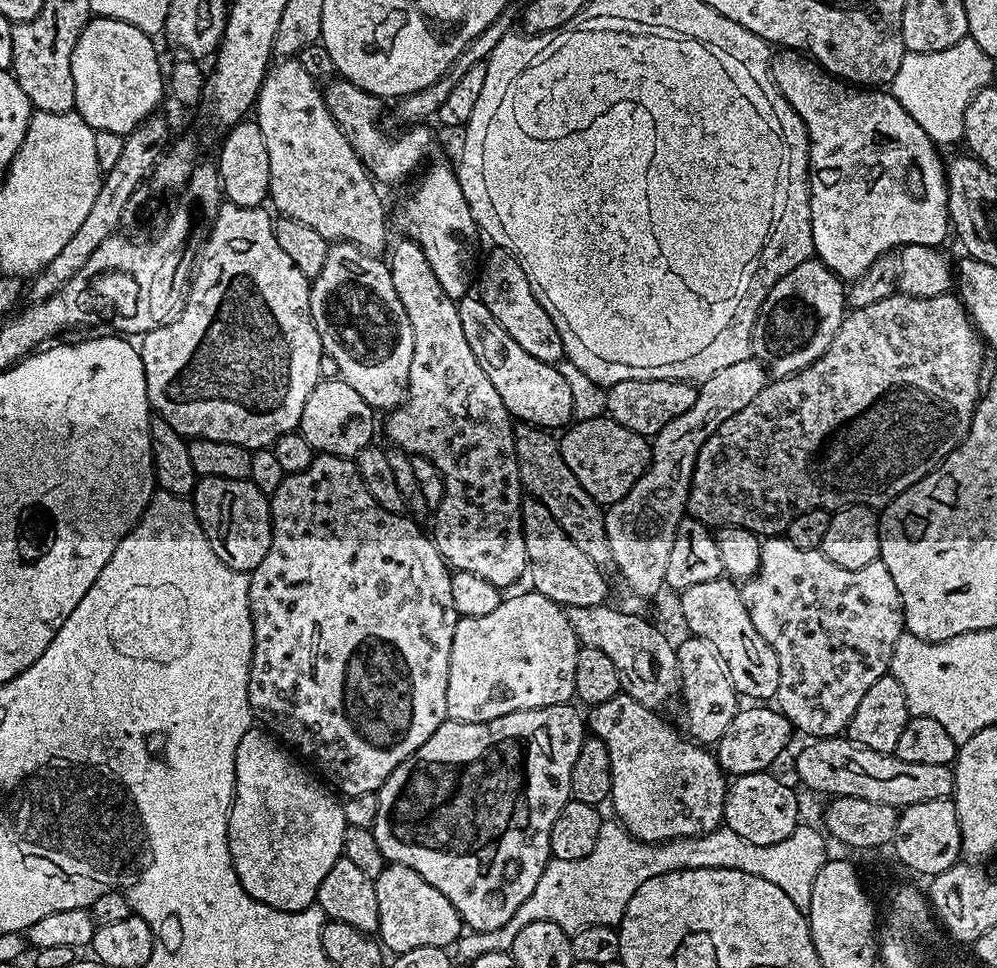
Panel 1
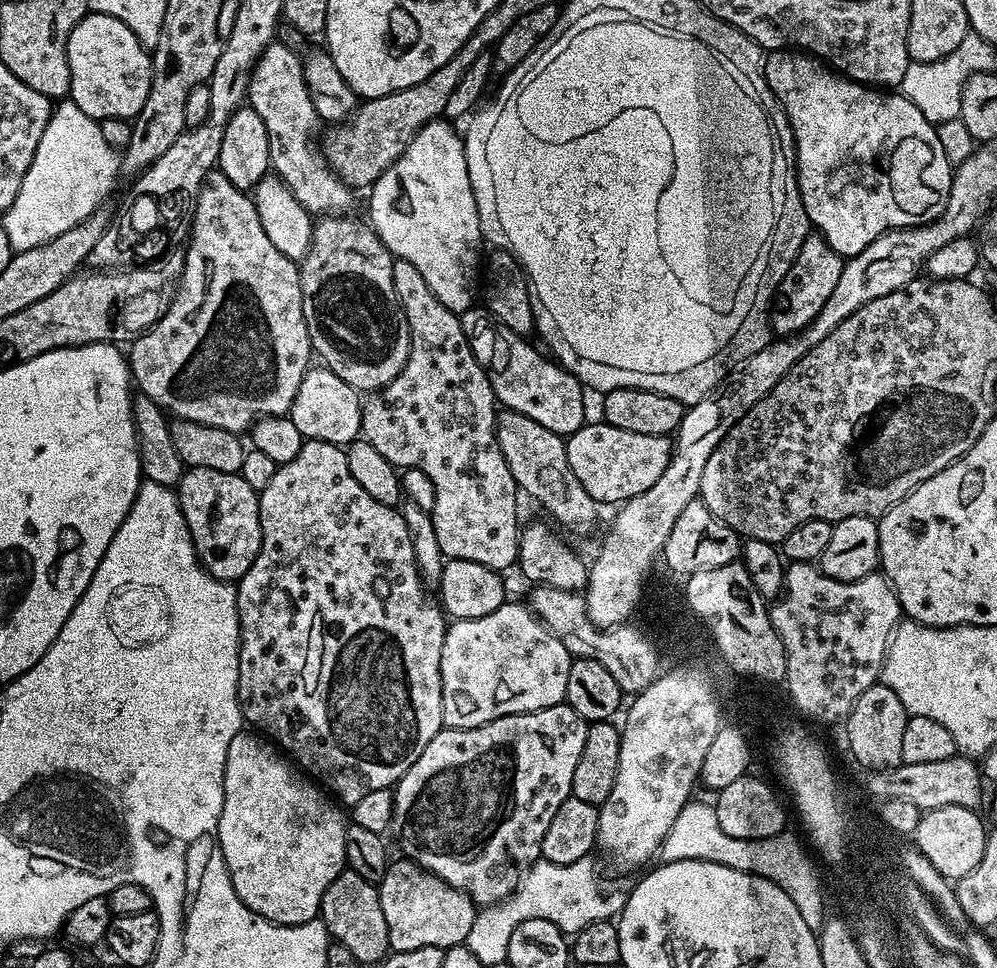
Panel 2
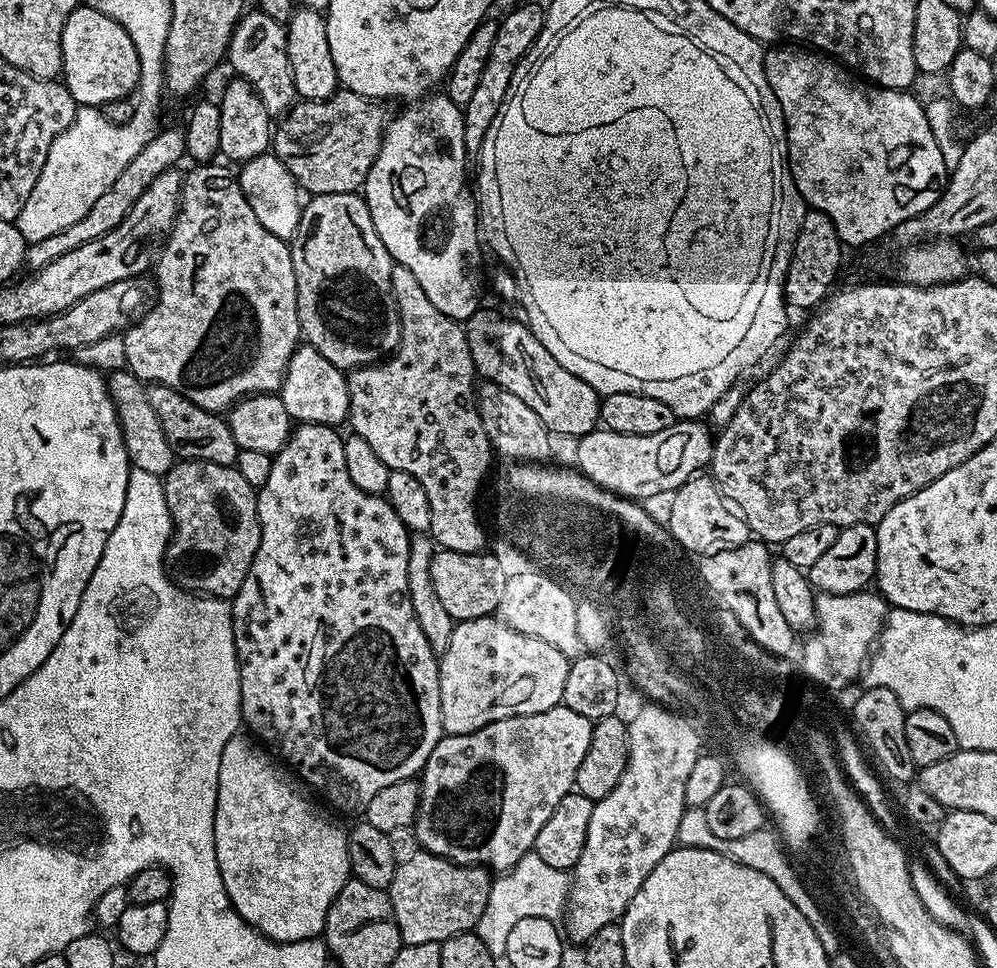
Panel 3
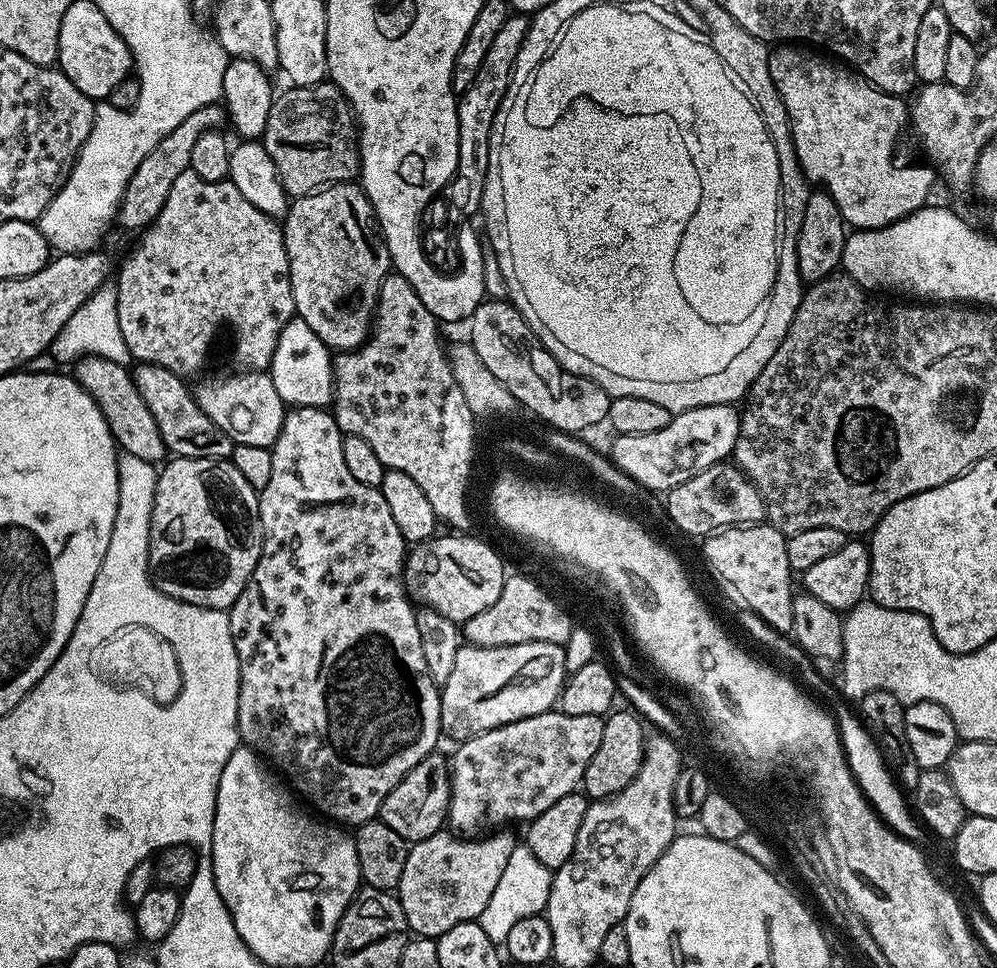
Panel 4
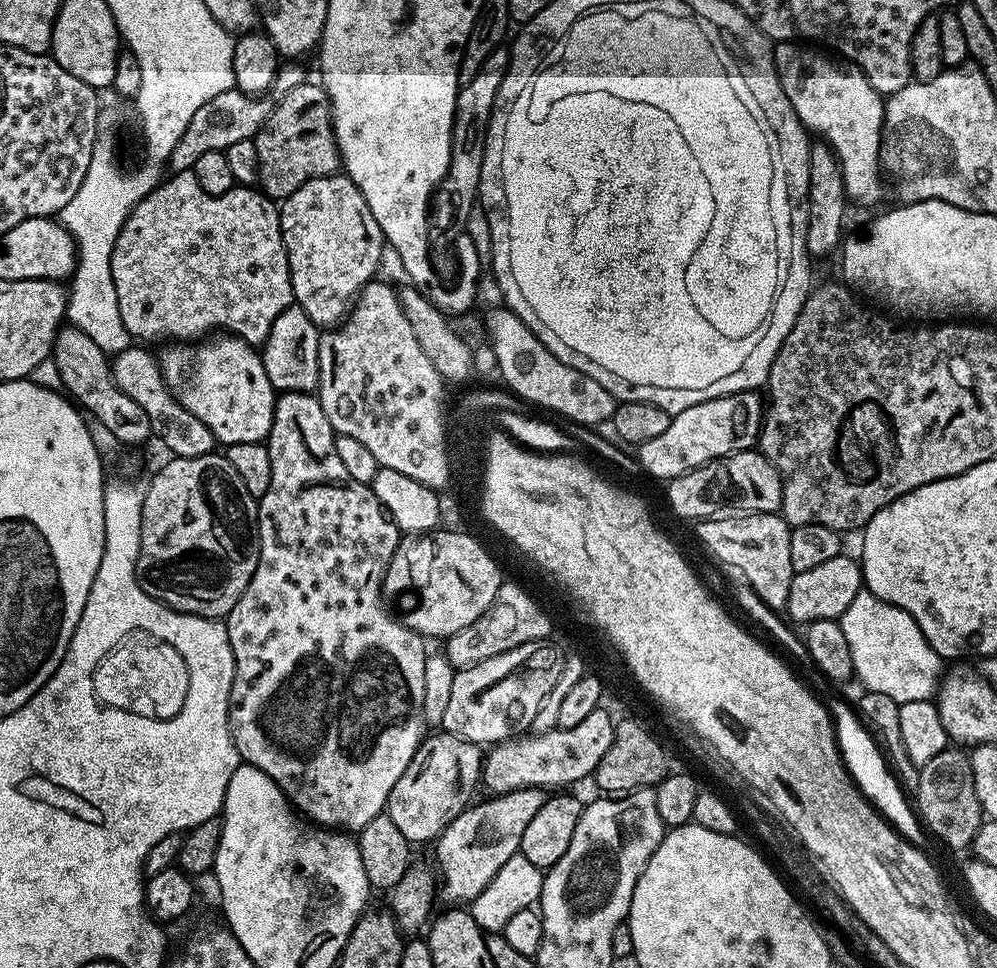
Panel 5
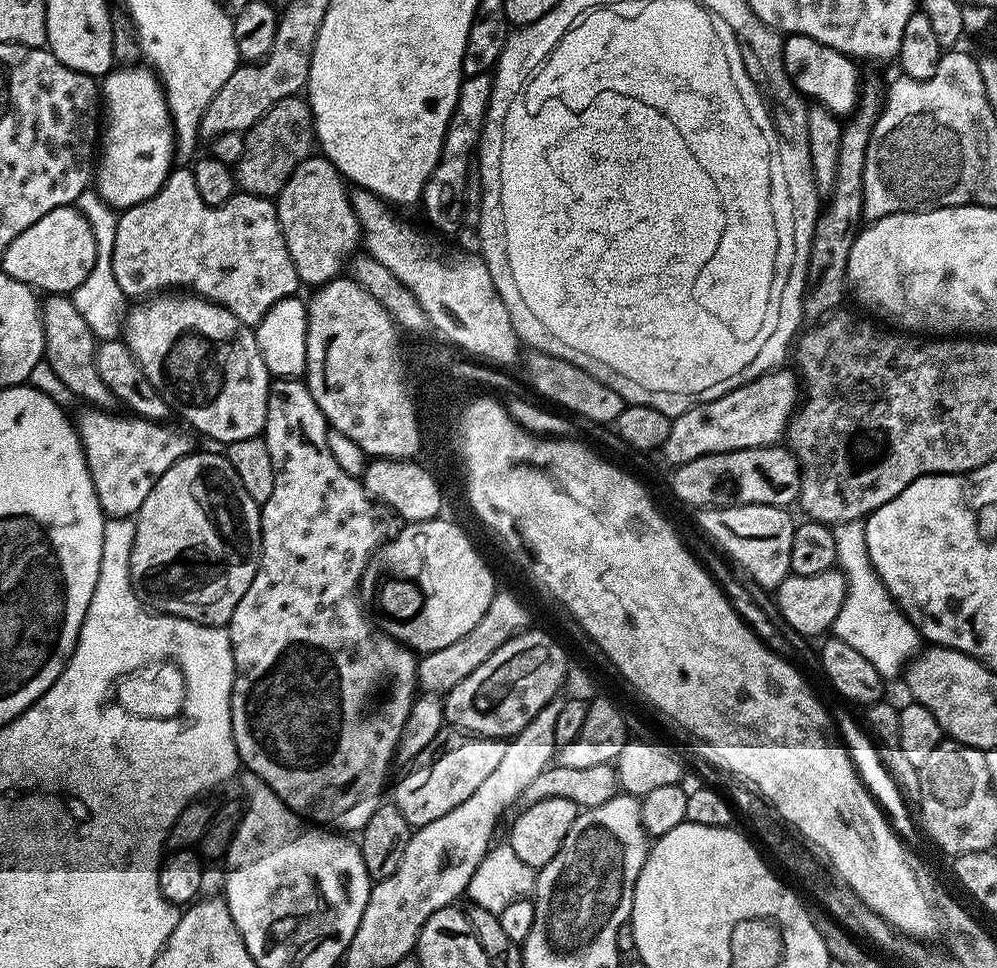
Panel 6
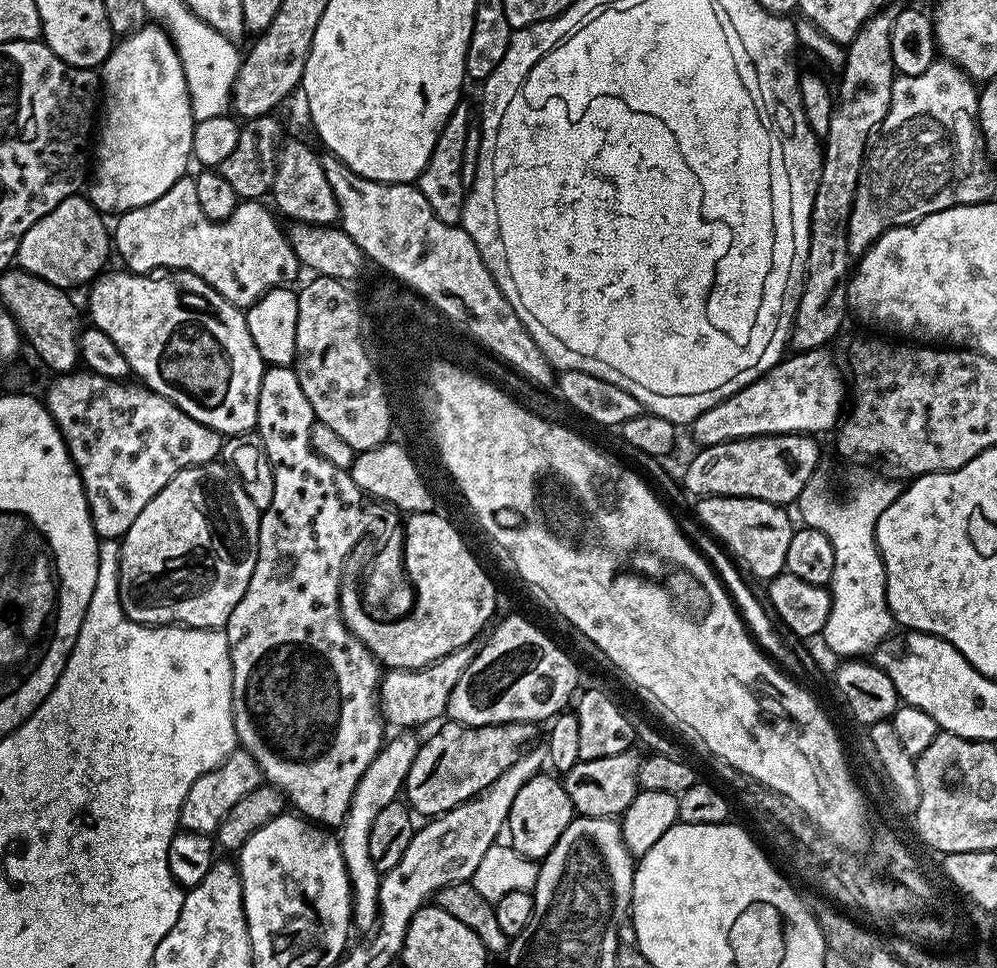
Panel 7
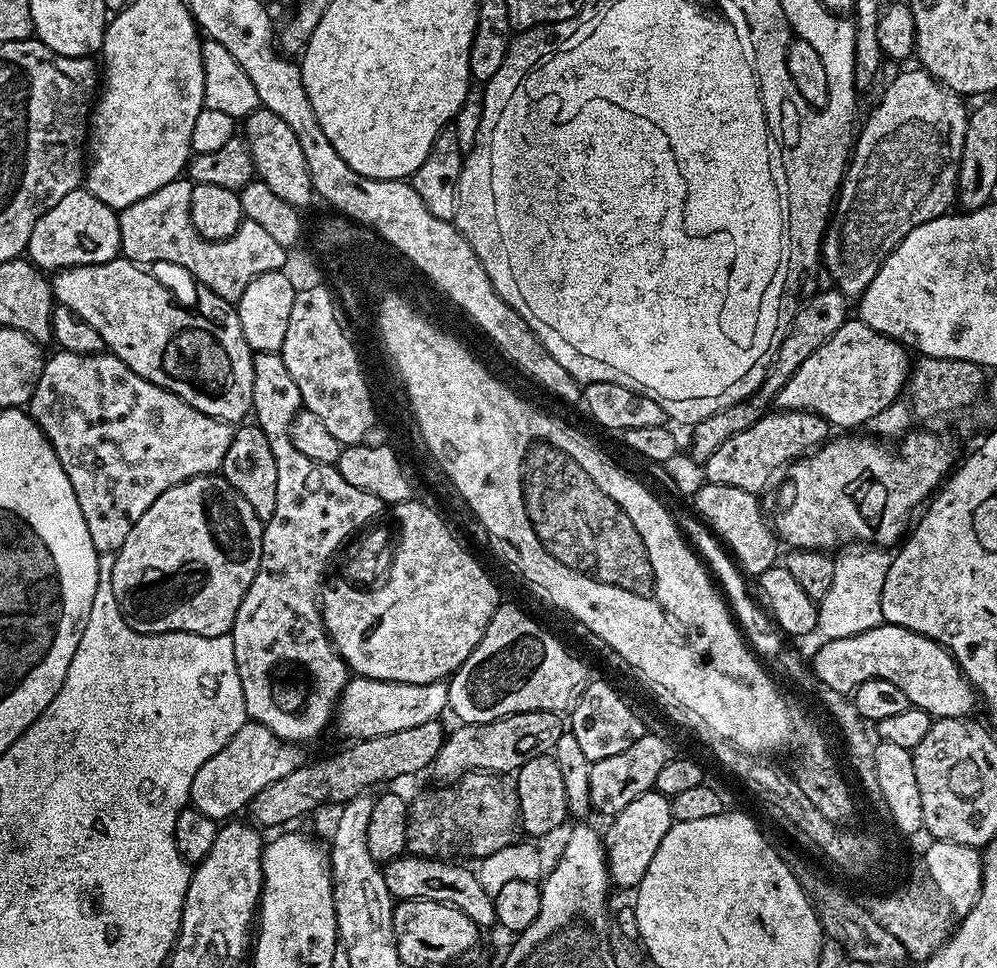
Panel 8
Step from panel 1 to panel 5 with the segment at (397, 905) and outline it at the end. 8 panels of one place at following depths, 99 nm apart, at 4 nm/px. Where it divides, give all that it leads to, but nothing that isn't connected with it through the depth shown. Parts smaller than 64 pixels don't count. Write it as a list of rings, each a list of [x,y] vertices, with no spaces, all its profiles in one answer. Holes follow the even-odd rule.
[[[523,788],[513,792],[502,792],[493,795],[492,800],[484,800],[481,804],[473,803],[462,811],[436,837],[436,864],[440,867],[439,879],[444,879],[438,888],[439,899],[444,899],[448,906],[464,906],[486,886],[490,886],[490,878],[502,870],[511,856],[520,851],[522,834],[526,826],[530,826],[530,818],[542,810],[546,799],[543,788]]]

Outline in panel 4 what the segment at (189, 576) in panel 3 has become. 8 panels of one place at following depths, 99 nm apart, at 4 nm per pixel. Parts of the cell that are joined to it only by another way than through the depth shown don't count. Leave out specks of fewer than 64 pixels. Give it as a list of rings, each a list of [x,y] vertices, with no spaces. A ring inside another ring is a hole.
[[[177,456],[169,459],[159,469],[156,477],[154,510],[150,518],[150,534],[148,535],[148,574],[158,590],[162,590],[170,598],[178,598],[182,602],[190,602],[194,606],[231,609],[234,601],[242,594],[244,587],[250,583],[254,570],[258,566],[258,558],[262,554],[263,545],[264,531],[260,525],[260,497],[257,489],[252,488],[250,482],[246,482],[246,478],[242,478],[241,472],[234,470],[231,459],[203,460],[202,458]]]

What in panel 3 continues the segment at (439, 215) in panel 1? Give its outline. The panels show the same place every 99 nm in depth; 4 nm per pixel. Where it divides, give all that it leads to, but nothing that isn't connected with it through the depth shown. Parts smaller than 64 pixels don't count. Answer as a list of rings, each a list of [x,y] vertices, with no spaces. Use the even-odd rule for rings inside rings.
[[[447,94],[428,96],[421,108],[408,108],[396,121],[394,119],[384,131],[384,141],[378,150],[374,166],[362,189],[364,201],[368,204],[370,218],[374,218],[374,230],[386,246],[396,264],[406,266],[414,278],[418,278],[426,298],[442,310],[451,320],[467,322],[481,307],[480,304],[480,252],[472,248],[478,240],[478,204],[464,193],[464,113],[461,105],[450,102]],[[448,208],[452,229],[448,232],[448,248],[431,252],[420,241],[420,227],[431,212]]]

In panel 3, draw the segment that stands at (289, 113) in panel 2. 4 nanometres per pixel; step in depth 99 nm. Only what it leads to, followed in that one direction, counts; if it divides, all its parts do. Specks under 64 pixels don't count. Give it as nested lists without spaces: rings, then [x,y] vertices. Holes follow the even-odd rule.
[[[259,10],[245,11],[236,23],[236,29],[228,43],[226,64],[233,68],[235,75],[247,82],[262,98],[268,115],[273,118],[283,117],[284,113],[297,103],[298,97],[294,86],[294,74],[290,70],[288,53],[288,30]]]

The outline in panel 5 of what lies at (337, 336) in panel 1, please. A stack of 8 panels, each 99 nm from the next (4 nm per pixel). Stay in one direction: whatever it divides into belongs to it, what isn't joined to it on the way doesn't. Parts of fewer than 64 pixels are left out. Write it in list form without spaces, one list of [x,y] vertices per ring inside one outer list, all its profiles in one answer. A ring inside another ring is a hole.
[[[333,174],[330,176],[318,176],[313,180],[307,180],[302,186],[298,186],[298,190],[294,190],[294,194],[290,194],[279,205],[280,210],[280,229],[282,230],[282,238],[284,245],[288,251],[288,265],[290,266],[290,274],[292,275],[292,298],[293,301],[307,314],[307,316],[315,322],[321,329],[327,330],[343,321],[348,315],[355,299],[359,296],[362,289],[374,279],[377,275],[376,267],[380,264],[380,259],[386,253],[386,241],[382,230],[378,226],[378,222],[374,218],[374,214],[370,214],[370,206],[366,206],[366,198],[362,198],[362,194],[358,190],[358,186],[347,176],[347,174]]]

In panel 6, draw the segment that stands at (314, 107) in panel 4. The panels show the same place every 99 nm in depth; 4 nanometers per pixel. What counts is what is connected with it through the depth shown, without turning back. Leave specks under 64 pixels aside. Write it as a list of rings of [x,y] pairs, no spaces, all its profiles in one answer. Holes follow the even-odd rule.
[[[303,95],[282,98],[255,124],[243,133],[244,153],[234,165],[239,191],[255,196],[275,198],[294,170],[307,156],[313,155],[316,134],[312,122],[312,107]]]

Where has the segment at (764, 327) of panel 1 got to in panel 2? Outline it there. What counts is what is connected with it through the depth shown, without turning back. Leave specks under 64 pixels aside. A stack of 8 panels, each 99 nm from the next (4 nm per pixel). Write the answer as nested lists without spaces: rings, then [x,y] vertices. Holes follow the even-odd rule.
[[[809,234],[804,239],[790,270],[786,270],[772,297],[770,328],[777,337],[792,336],[795,332],[801,332],[810,322],[814,322],[814,318],[818,318],[818,312],[822,310],[822,306],[826,306],[826,300],[830,298],[842,274],[844,262],[845,257],[839,256],[824,241],[823,236]]]

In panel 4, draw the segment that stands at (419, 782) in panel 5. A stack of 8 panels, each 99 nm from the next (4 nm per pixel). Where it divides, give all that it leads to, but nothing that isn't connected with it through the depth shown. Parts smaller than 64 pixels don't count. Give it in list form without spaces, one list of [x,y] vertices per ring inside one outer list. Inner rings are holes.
[[[439,751],[432,752],[414,766],[380,803],[378,818],[403,840],[425,840],[445,827],[451,796],[451,777],[447,757],[441,754]]]

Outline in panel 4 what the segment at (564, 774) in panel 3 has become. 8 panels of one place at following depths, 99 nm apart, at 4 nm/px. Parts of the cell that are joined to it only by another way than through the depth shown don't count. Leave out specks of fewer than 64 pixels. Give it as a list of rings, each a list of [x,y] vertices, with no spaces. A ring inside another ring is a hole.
[[[549,710],[463,741],[450,756],[451,796],[446,820],[451,831],[464,838],[479,838],[512,826],[508,824],[515,820],[533,820],[558,798],[577,791],[594,750],[602,742],[603,725],[599,716]]]

